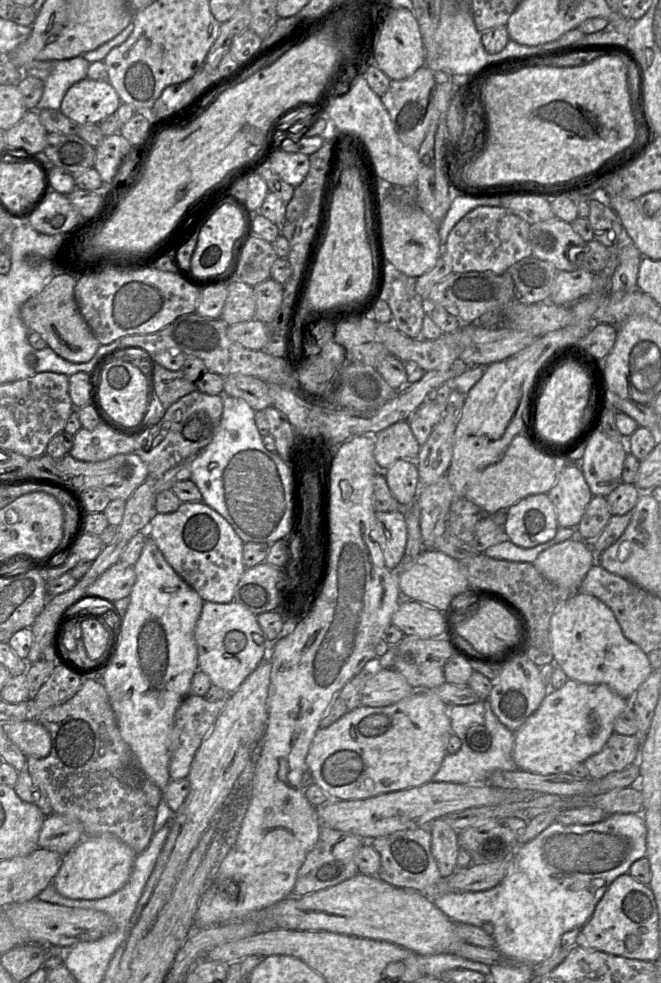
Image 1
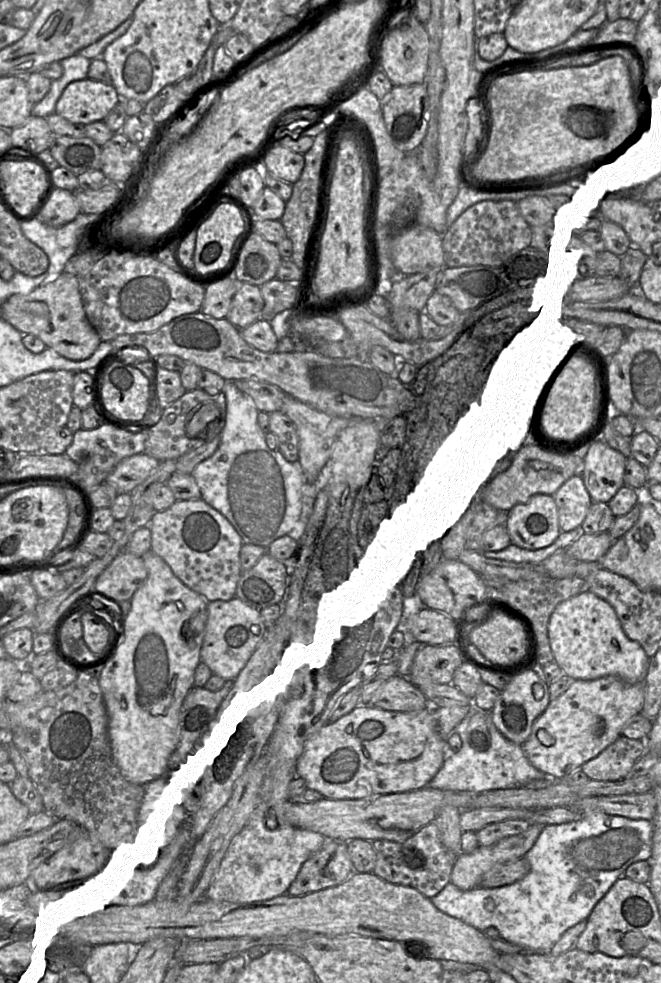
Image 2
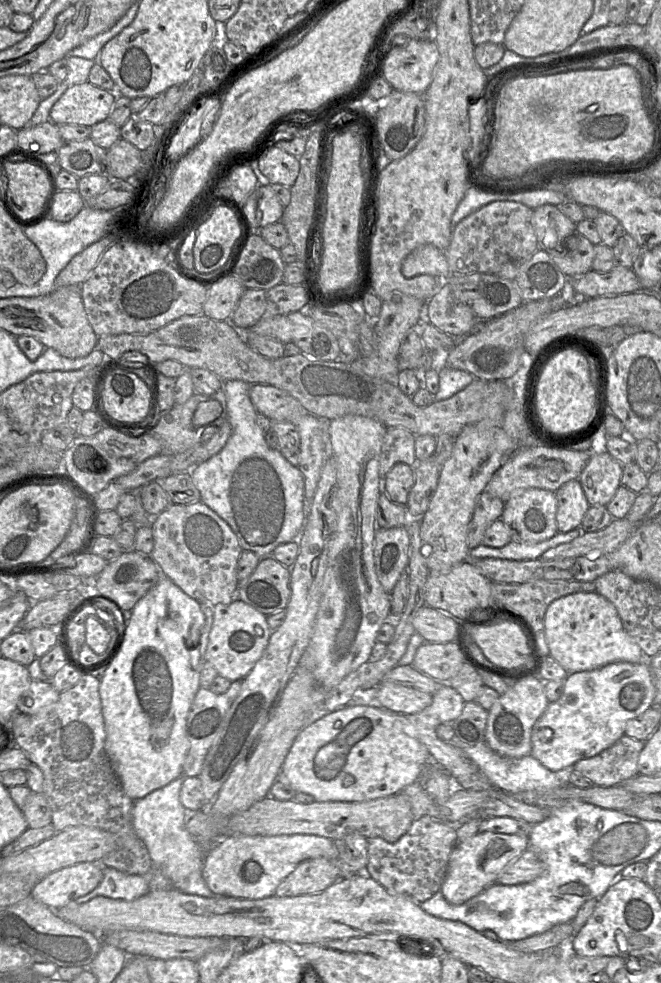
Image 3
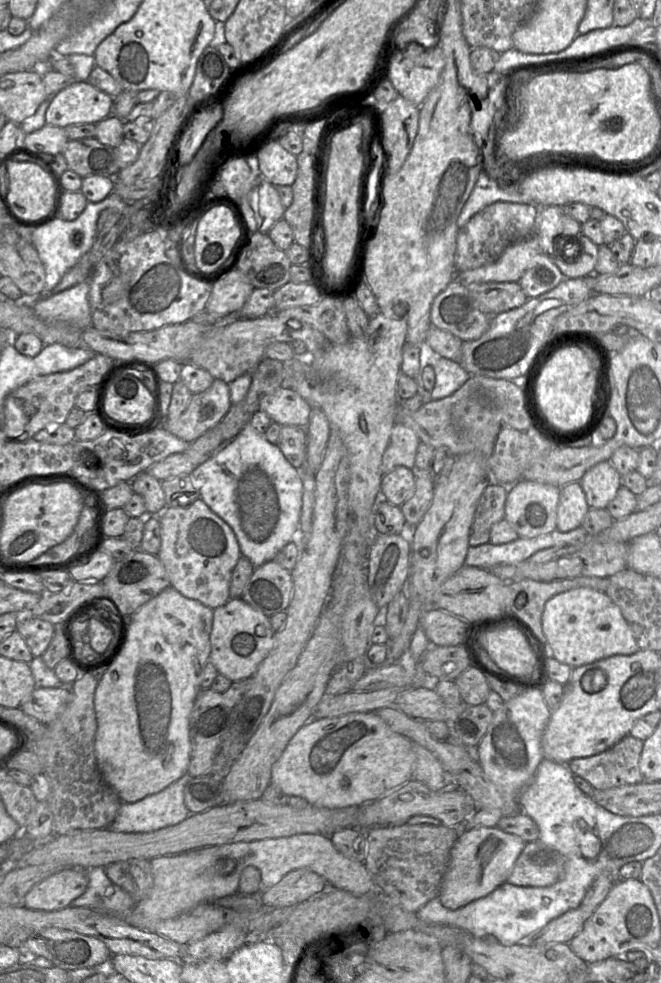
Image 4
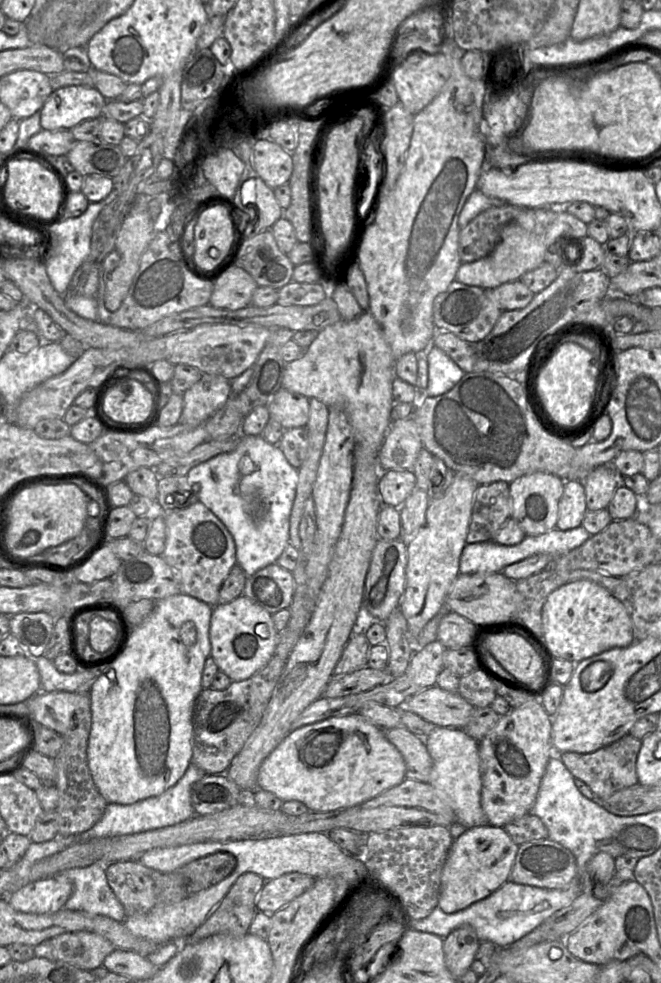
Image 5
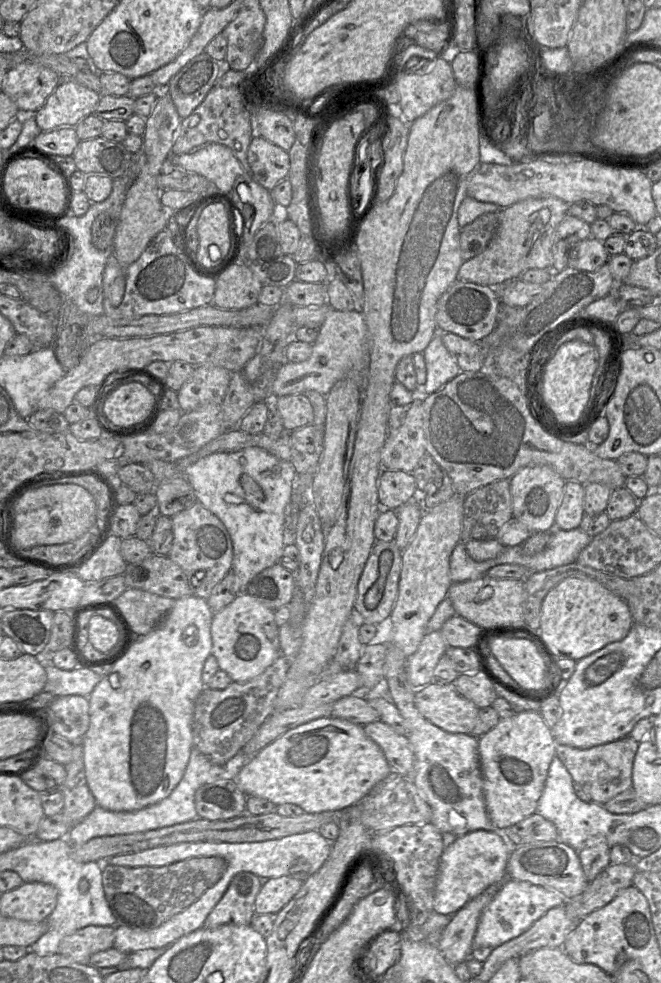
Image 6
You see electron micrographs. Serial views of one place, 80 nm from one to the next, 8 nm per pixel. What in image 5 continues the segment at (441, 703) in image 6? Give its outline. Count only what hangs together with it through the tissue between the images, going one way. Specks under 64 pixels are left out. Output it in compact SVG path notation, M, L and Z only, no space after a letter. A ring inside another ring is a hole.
M437 685L407 698L405 709L439 727L463 729L474 707L459 692L449 692Z

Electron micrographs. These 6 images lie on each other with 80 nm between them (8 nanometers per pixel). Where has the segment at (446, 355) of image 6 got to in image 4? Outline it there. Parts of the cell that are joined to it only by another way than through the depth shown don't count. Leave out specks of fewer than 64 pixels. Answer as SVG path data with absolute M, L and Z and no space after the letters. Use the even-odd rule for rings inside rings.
M439 356L432 365L435 371L435 385L429 393L432 400L439 400L456 392L471 375L460 363Z

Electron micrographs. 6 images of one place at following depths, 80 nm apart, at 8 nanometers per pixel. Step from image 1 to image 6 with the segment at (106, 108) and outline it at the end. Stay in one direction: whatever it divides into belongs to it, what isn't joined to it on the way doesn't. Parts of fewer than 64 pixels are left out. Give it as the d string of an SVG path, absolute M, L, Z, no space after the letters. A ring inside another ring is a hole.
M61 80L45 104L35 112L34 117L40 131L50 131L60 127L75 127L83 118L92 115L101 95L74 80Z

